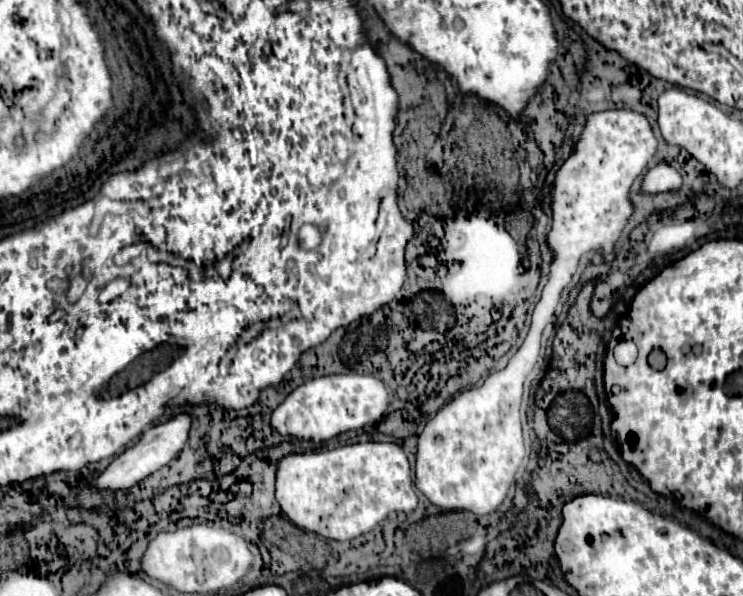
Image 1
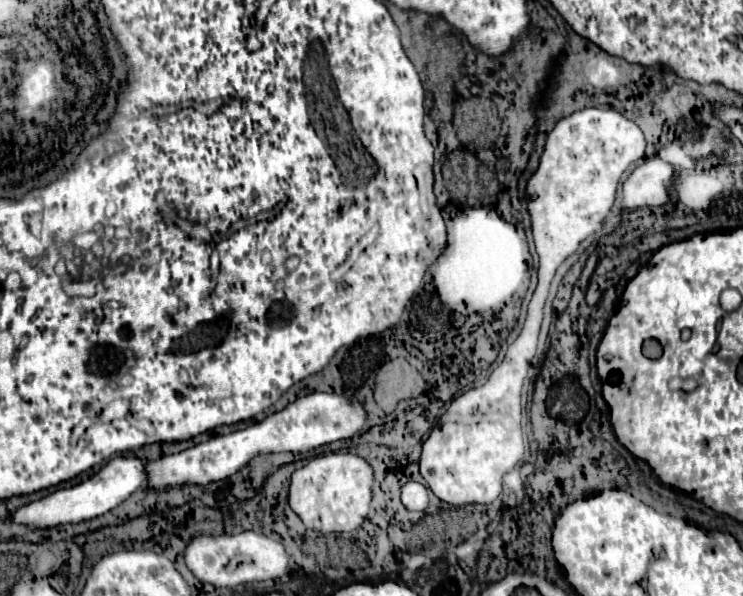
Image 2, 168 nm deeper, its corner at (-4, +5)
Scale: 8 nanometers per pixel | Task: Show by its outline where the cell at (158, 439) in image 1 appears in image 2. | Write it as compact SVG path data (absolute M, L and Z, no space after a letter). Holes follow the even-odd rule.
M116 457L106 467L102 467L96 475L78 483L76 487L54 491L38 501L32 501L32 503L20 507L18 511L14 511L10 515L10 521L26 525L28 529L52 529L58 525L82 523L82 521L100 517L106 511L120 505L122 501L126 501L136 489L142 487L142 483L146 481L144 467L146 467L146 463L136 457Z

